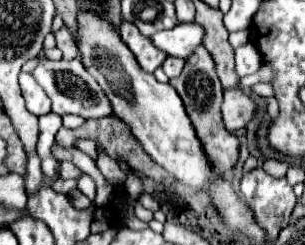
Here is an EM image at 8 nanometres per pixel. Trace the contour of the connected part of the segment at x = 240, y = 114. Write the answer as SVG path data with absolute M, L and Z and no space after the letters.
M225 89L223 91L223 105L221 115L227 131L237 131L247 125L247 121L255 113L255 103L247 95L243 95L241 89Z

